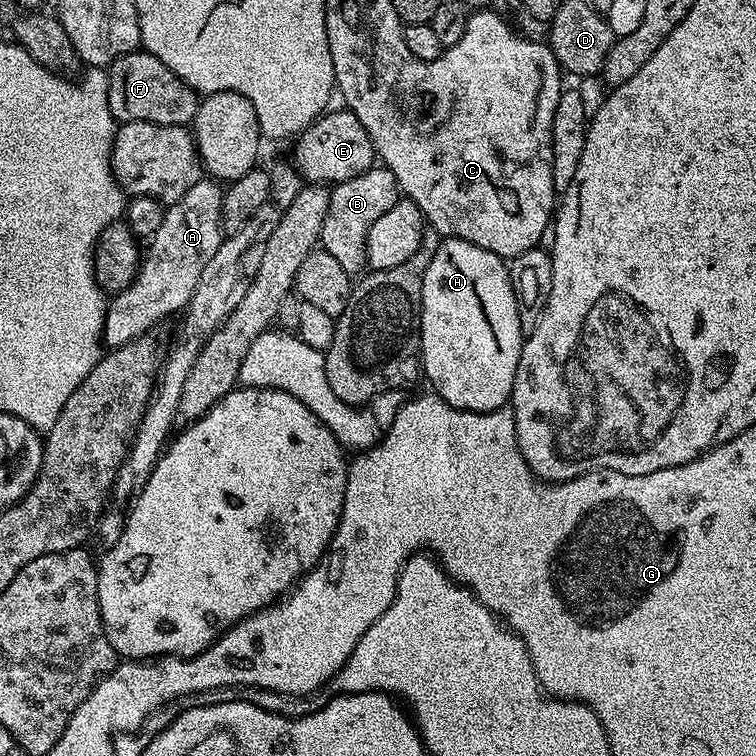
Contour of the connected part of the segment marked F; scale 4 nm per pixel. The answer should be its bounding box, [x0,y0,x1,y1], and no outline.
[106,50,198,126]

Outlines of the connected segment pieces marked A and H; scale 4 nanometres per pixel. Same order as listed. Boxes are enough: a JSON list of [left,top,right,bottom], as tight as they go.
[[102,178,224,349],[420,239,525,412]]

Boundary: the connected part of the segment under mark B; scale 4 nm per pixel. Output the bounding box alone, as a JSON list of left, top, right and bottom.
[320,166,402,274]

